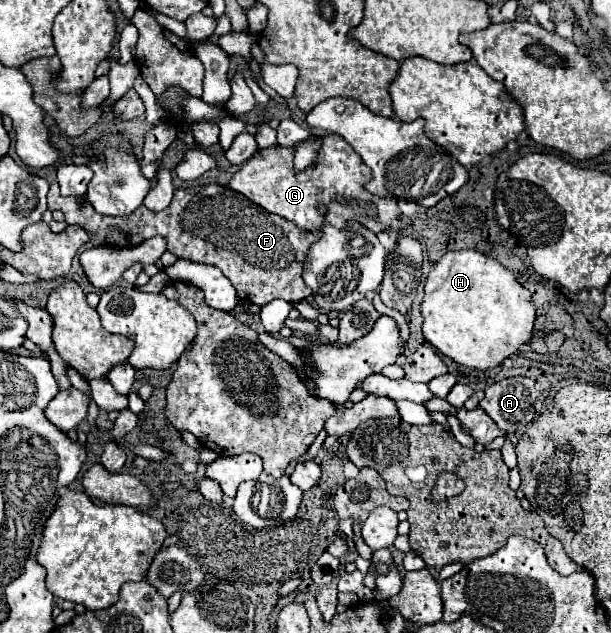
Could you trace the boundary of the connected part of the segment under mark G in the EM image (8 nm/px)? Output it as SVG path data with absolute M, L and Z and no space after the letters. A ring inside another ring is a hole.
M322 135L318 137L318 141L320 153L312 169L296 173L292 165L292 149L274 145L254 153L254 157L234 173L228 187L246 195L266 211L276 213L312 233L320 231L320 225L324 225L324 221L338 229L344 229L350 221L358 221L376 235L388 231L392 227L392 221L400 219L396 199L376 197L362 187L366 181L370 181L370 169L340 135ZM320 205L326 207L326 213L320 213Z

